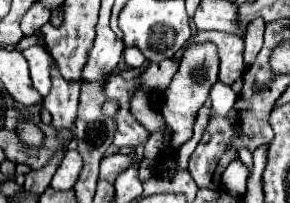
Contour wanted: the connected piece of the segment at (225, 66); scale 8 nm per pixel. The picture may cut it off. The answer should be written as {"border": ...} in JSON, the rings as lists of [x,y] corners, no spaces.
{"border":[[[198,31],[198,34],[190,37],[185,46],[173,58],[179,60],[188,46],[206,41],[212,41],[218,46],[218,54],[220,54],[220,80],[224,84],[232,86],[232,76],[240,78],[242,70],[244,70],[244,60],[242,60],[244,40],[240,40],[240,38],[232,36],[232,34],[222,34],[219,31]]]}

